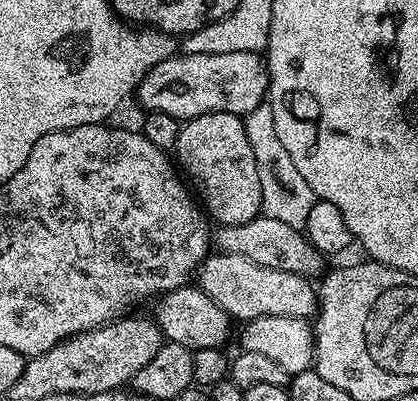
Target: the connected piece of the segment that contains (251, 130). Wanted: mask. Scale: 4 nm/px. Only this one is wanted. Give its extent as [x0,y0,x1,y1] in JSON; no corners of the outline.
[243,104,317,231]

